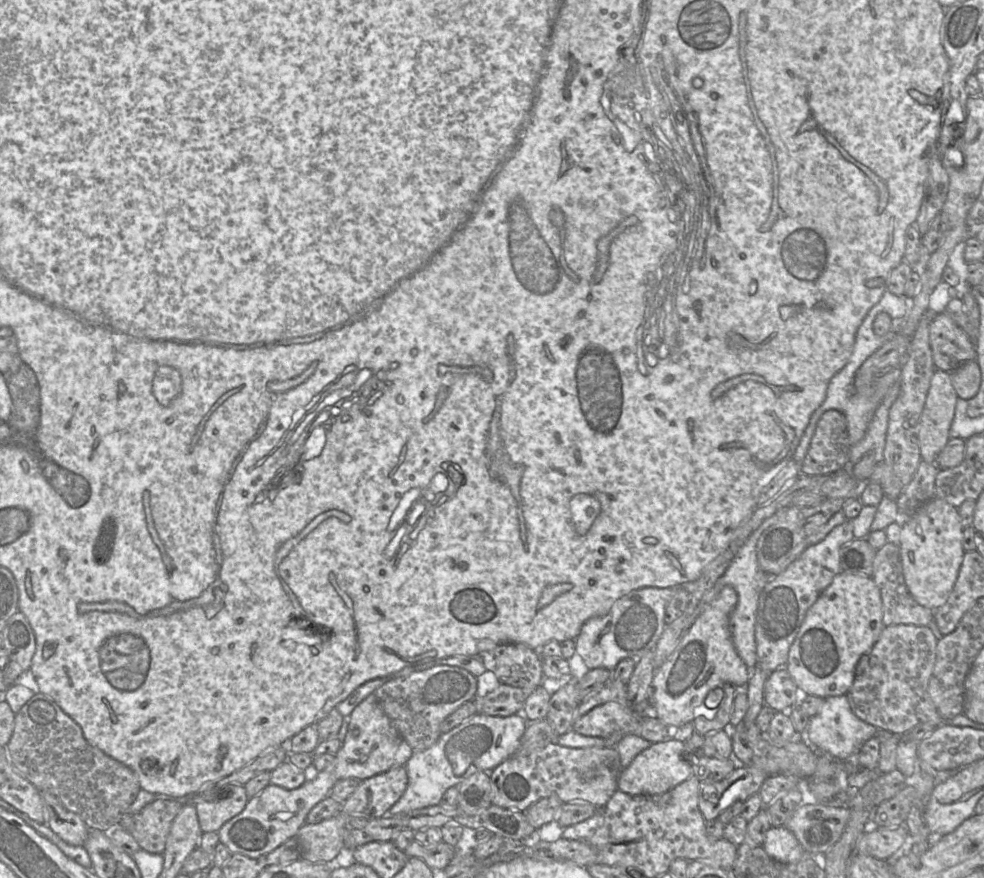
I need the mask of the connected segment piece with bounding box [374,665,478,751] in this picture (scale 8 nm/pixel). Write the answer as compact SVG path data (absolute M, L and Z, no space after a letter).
M434 666L385 682L374 694L391 724L414 751L434 745L441 736L443 720L477 695L477 678L467 670Z

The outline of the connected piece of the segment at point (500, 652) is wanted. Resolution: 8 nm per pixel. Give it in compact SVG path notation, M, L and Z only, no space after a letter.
M499 644L479 658L502 684L521 688L528 694L541 686L544 674L539 651L524 644Z

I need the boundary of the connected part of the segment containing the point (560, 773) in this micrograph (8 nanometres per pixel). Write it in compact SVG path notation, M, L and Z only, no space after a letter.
M555 743L528 755L513 755L491 771L493 806L524 812L537 801L557 797L562 803L588 802L602 809L618 789L622 772L616 747L574 749Z

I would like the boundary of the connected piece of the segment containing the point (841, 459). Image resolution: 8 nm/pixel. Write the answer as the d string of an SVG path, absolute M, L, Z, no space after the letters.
M828 410L817 423L800 471L805 475L823 476L849 467L850 448L844 413Z

